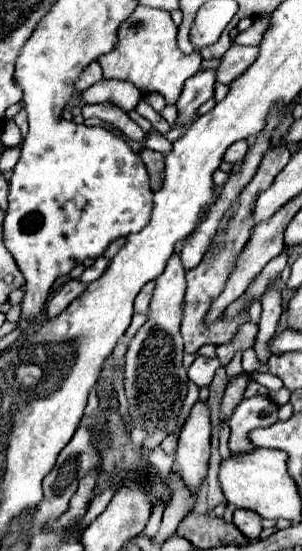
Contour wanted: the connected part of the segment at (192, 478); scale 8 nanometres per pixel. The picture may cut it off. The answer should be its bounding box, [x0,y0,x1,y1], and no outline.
[174,400,210,490]

